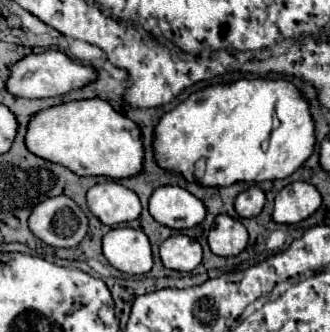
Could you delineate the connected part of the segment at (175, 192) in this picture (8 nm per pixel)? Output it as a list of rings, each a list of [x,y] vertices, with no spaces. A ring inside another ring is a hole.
[[[161,186],[153,190],[149,198],[149,212],[155,222],[171,230],[193,228],[205,218],[203,202],[179,186]]]

